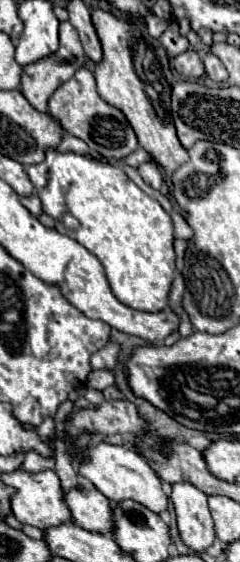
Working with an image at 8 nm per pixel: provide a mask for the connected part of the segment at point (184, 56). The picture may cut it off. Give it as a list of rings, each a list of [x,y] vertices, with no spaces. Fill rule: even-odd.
[[[189,47],[185,53],[179,53],[173,59],[173,65],[181,75],[185,75],[189,79],[199,79],[201,75],[205,75],[205,67],[203,67],[201,55],[193,47]]]

